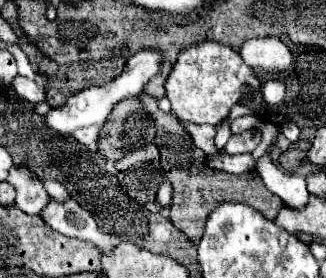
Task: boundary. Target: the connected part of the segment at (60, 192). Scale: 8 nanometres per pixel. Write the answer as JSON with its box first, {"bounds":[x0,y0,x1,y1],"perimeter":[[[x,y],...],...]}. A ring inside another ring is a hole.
{"bounds":[42,179,70,203],"perimeter":[[[46,179],[42,180],[46,187],[46,191],[50,193],[50,197],[52,197],[54,201],[58,201],[58,203],[64,203],[64,201],[68,201],[68,199],[70,199],[70,193],[66,191],[66,187],[64,187],[60,181]]]}

